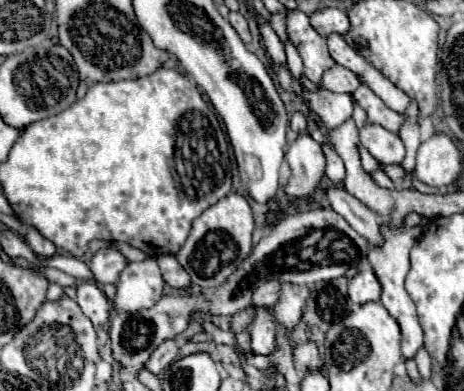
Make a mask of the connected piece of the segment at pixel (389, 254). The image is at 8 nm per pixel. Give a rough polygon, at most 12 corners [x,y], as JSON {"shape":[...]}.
{"shape":[[429,217],[393,229],[367,253],[381,303],[401,327],[401,353],[423,345],[415,305],[403,287],[409,251]]}

